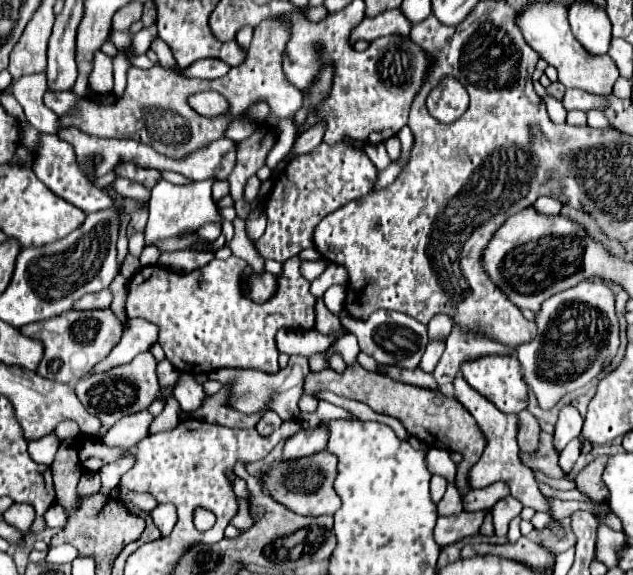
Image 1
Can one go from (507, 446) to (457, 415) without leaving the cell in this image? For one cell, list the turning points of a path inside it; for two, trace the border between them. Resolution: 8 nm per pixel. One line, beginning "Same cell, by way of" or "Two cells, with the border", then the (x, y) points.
Two cells, with the border (455, 397), (473, 415), (485, 436), (487, 446), (481, 457)

